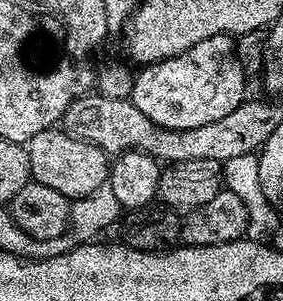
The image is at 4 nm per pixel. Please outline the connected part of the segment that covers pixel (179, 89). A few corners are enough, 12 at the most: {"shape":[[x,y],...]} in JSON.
{"shape":[[210,36],[145,65],[132,103],[155,126],[202,128],[244,101],[236,43]]}

